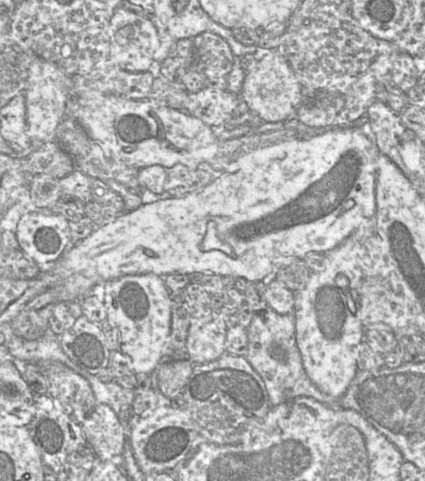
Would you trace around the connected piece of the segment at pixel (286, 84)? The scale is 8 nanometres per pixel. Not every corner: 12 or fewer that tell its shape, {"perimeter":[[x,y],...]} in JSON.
{"perimeter":[[277,51],[246,71],[239,96],[263,121],[285,122],[303,87]]}

